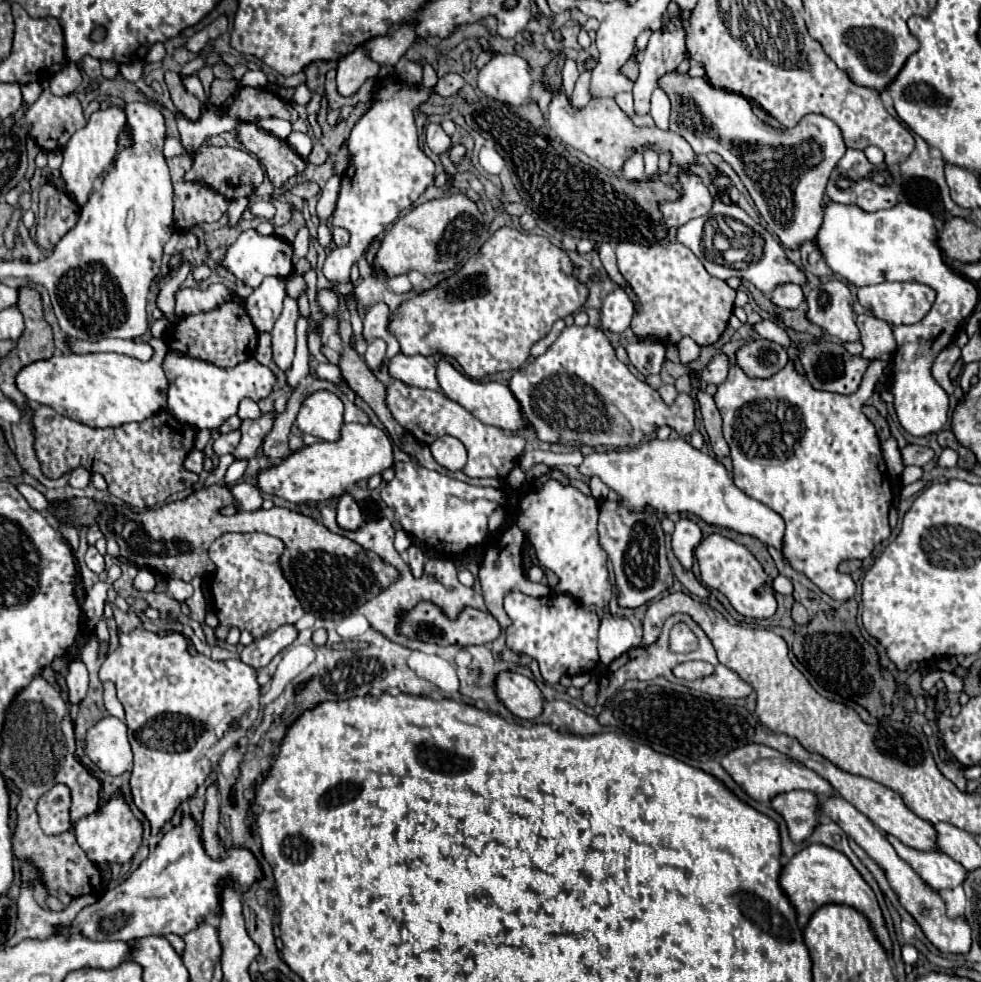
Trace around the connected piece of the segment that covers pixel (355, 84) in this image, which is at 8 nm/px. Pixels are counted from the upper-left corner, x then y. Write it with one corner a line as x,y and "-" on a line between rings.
363,47
355,49
347,57
343,57
337,65
337,89
343,97
351,97
359,91
359,87
379,75
379,65
367,57

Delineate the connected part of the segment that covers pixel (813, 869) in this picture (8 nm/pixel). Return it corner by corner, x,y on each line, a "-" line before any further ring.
825,845
805,847
785,865
785,869
781,873
781,887
787,893
793,907
797,909
797,921
799,921
801,929
807,925
807,921
811,919
811,915
819,907
829,905
829,903
847,905
847,907
853,907
865,915
865,919
871,925
873,935
877,937
877,941
885,947
887,955
891,957
891,937
885,927
885,919
881,915
881,907
877,903
877,897
875,897
873,889
865,883
861,873
851,865
851,861
841,851
825,847

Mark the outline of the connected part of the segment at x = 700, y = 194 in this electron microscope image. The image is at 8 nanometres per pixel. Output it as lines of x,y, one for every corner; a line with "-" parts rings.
685,173
681,175
681,183
683,183
681,197
673,203
661,205
661,213
665,217
667,227
681,227
691,219
705,215
713,205
713,197
699,177

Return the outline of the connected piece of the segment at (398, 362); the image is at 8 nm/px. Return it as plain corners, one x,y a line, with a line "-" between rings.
395,355
389,363
389,373
393,379
399,379
407,385
415,385
421,389
431,389
431,391
441,391
439,381
435,377
437,369
435,365
423,357
423,355

